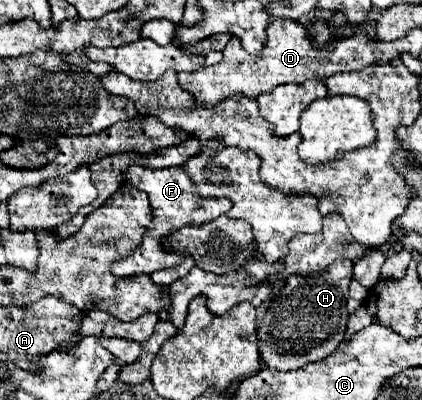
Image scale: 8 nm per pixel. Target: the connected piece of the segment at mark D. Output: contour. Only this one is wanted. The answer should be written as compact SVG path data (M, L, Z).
M272 18L266 31L268 36L266 46L256 54L246 52L240 40L232 36L226 46L226 56L220 64L210 68L200 68L200 72L194 74L186 74L186 72L178 74L182 88L184 90L188 88L188 92L194 94L198 104L210 108L220 100L232 96L234 92L242 92L248 98L256 98L264 92L272 92L278 84L288 84L288 82L300 84L304 80L314 80L314 78L324 80L328 76L334 76L336 72L356 72L372 64L386 64L390 62L390 58L400 56L396 44L378 42L368 38L366 34L354 34L338 42L332 42L322 50L316 50L304 26L286 18Z

